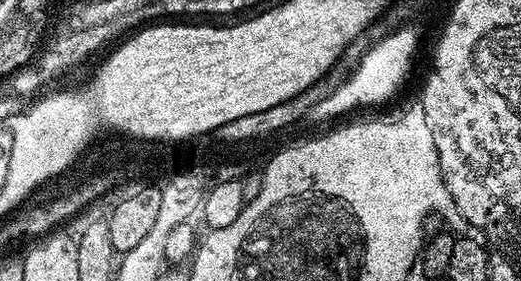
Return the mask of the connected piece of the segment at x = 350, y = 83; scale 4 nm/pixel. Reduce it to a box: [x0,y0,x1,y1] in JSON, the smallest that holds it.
[309,24,418,122]

